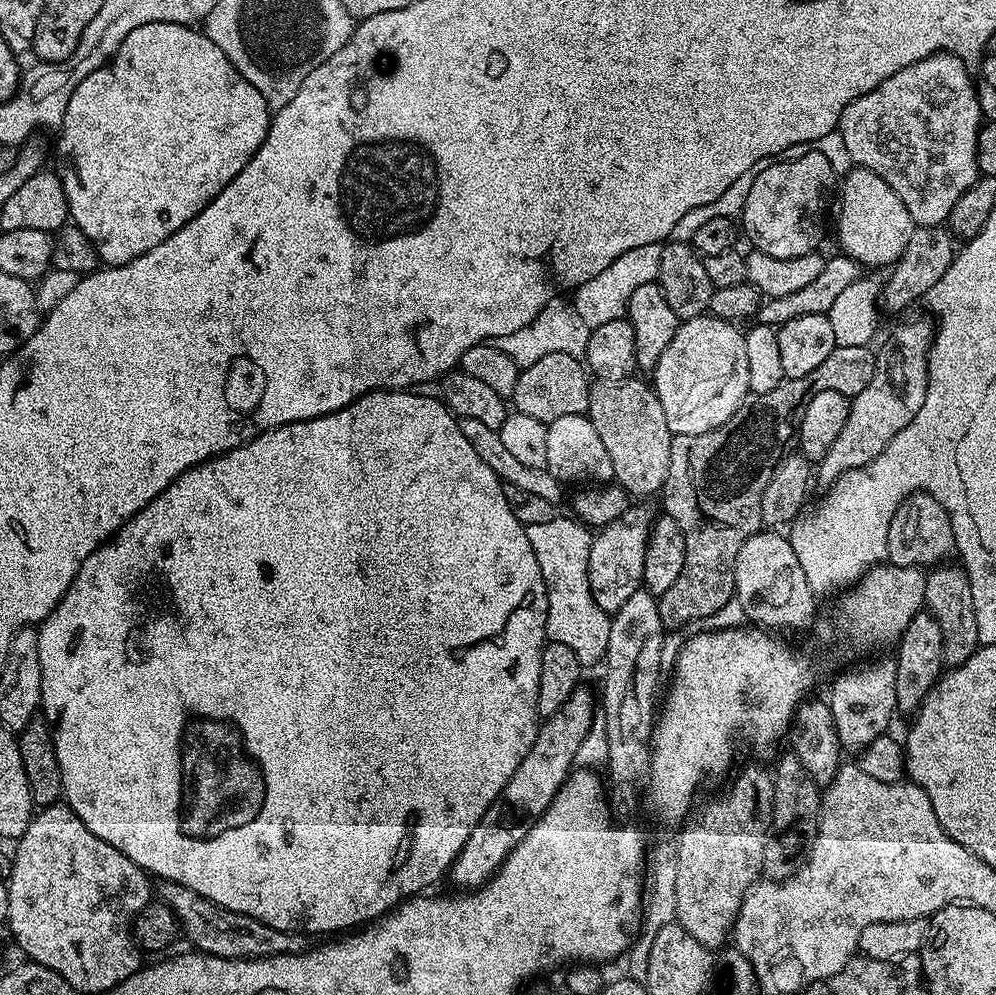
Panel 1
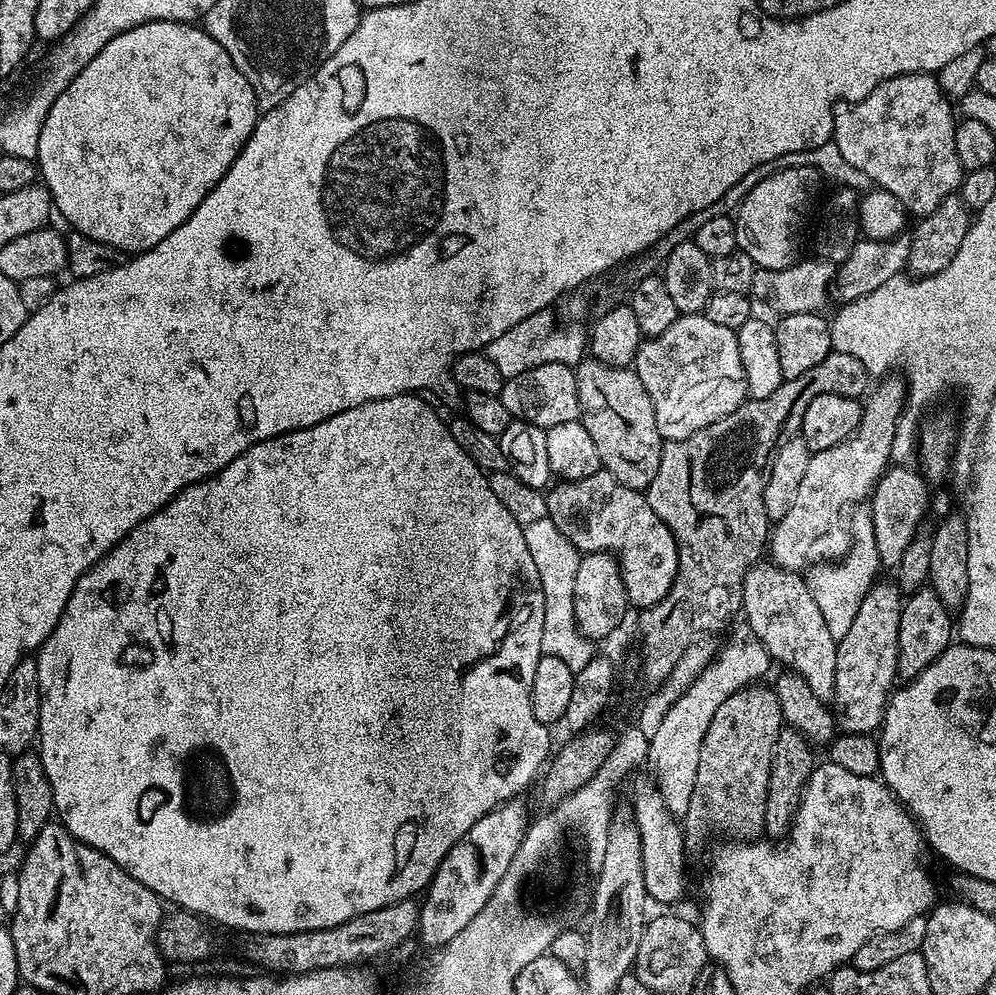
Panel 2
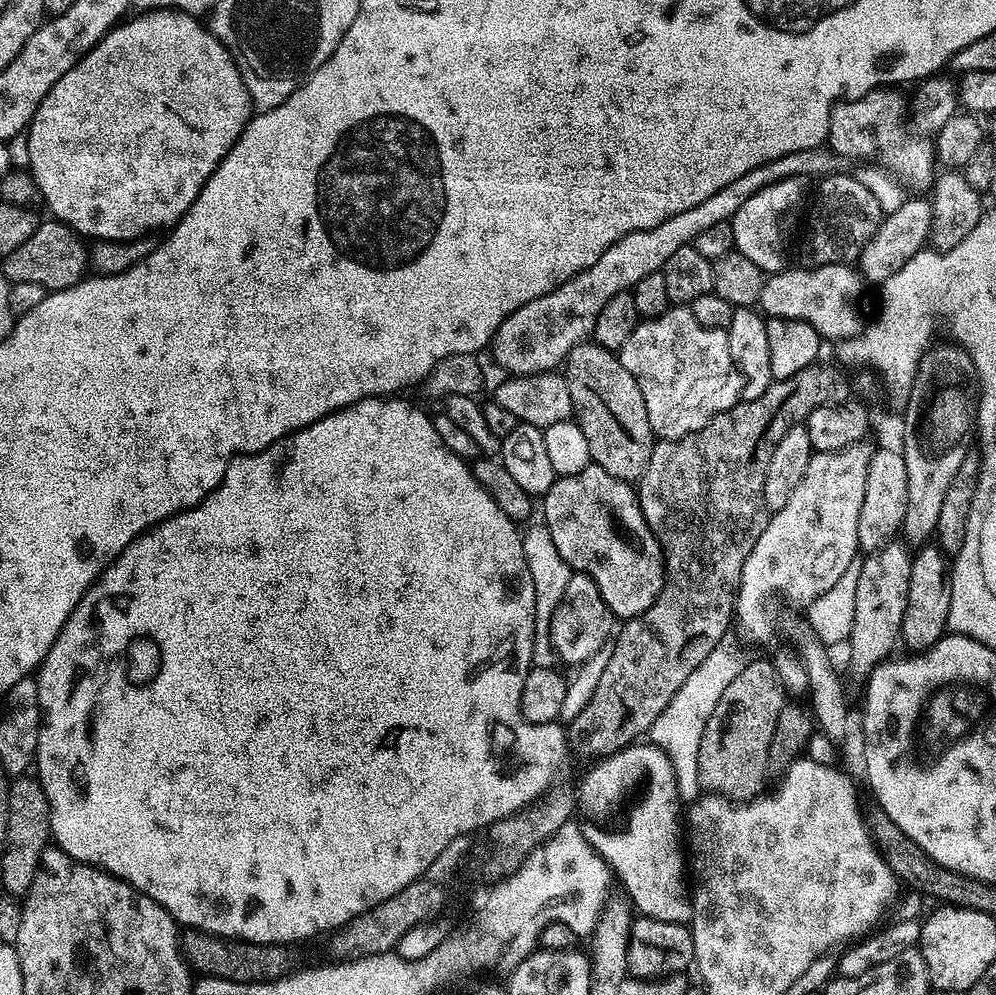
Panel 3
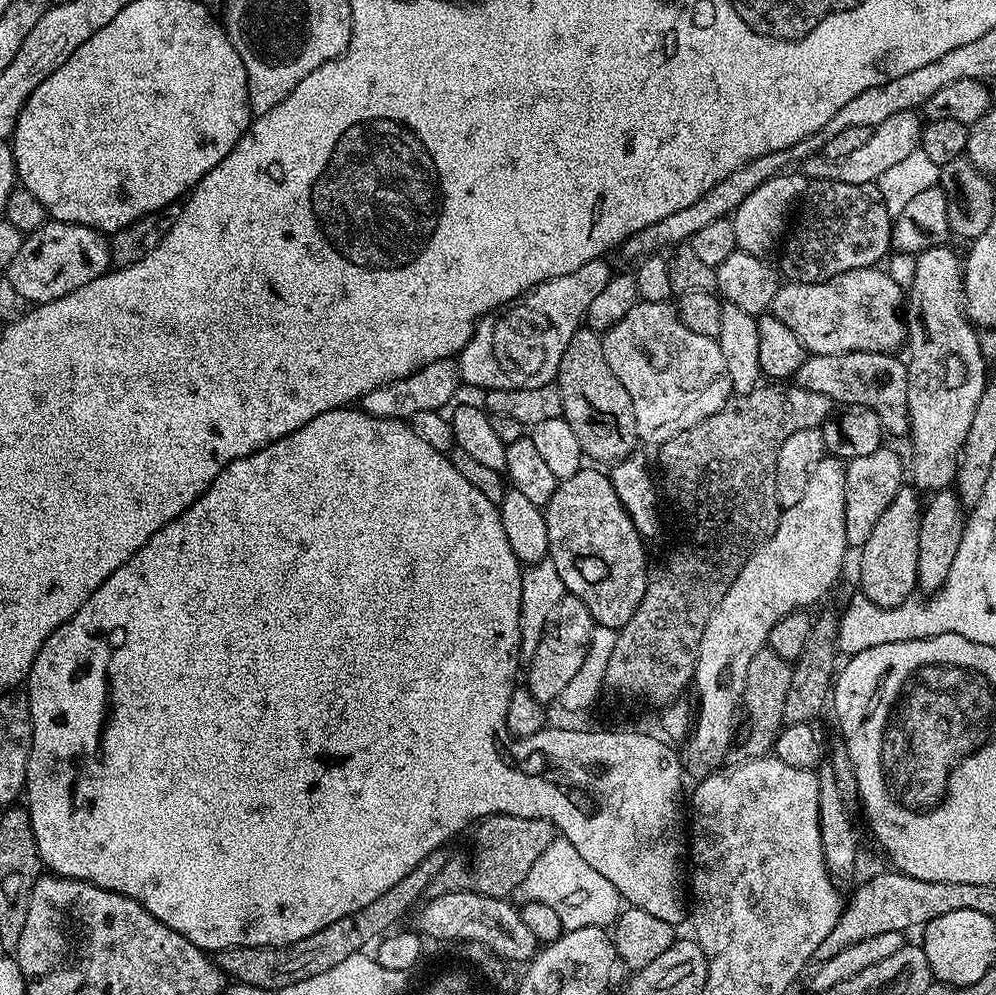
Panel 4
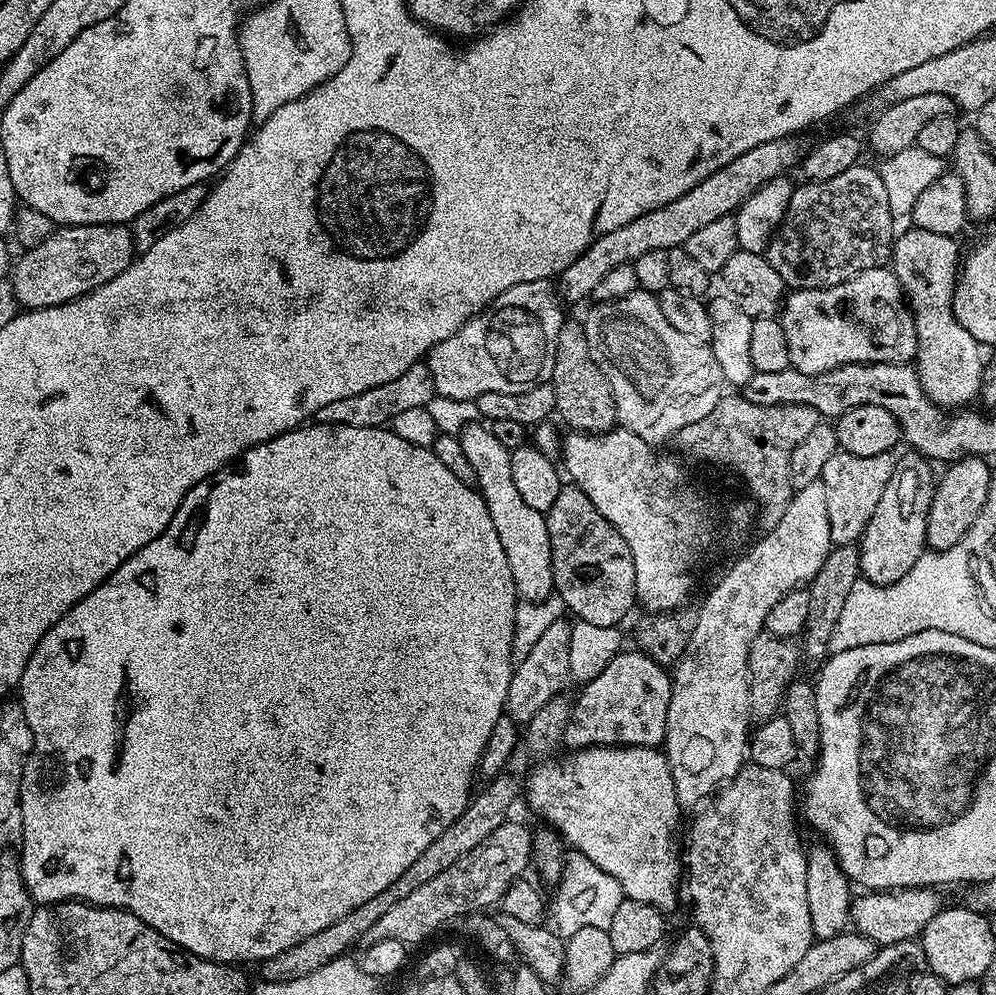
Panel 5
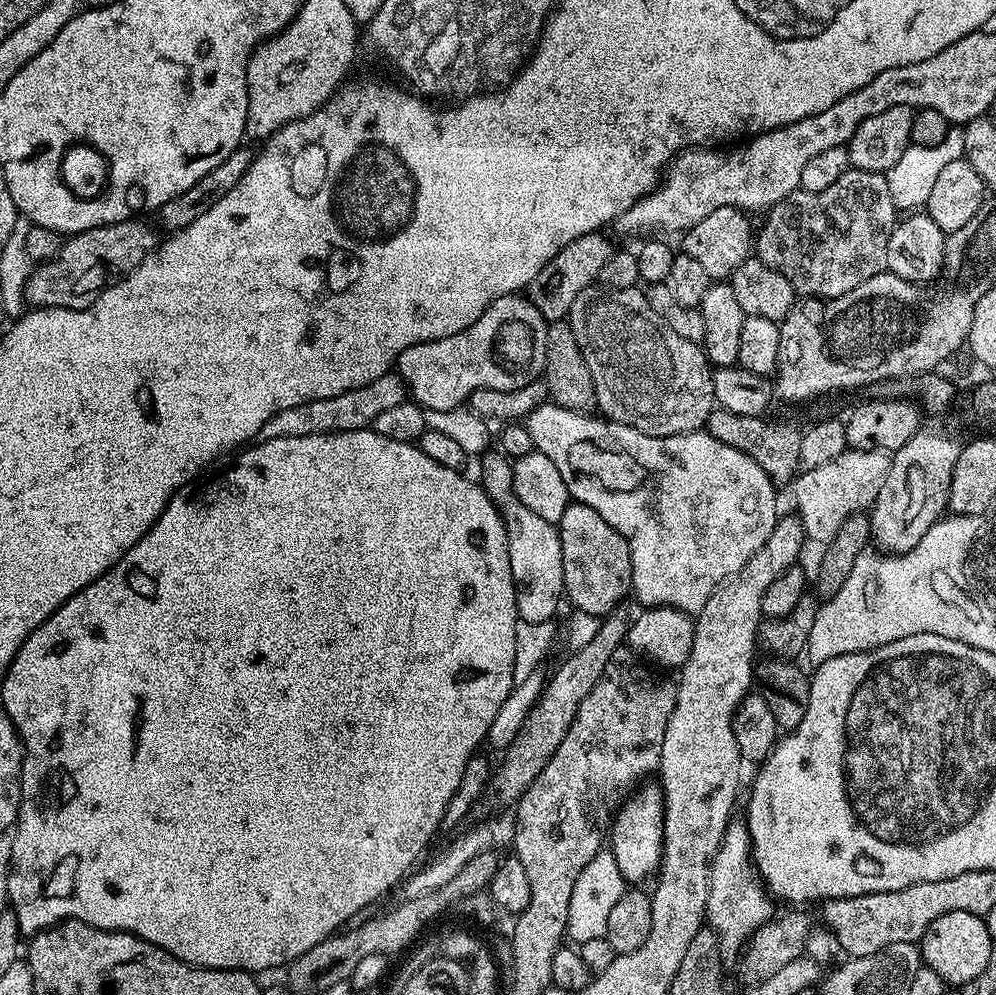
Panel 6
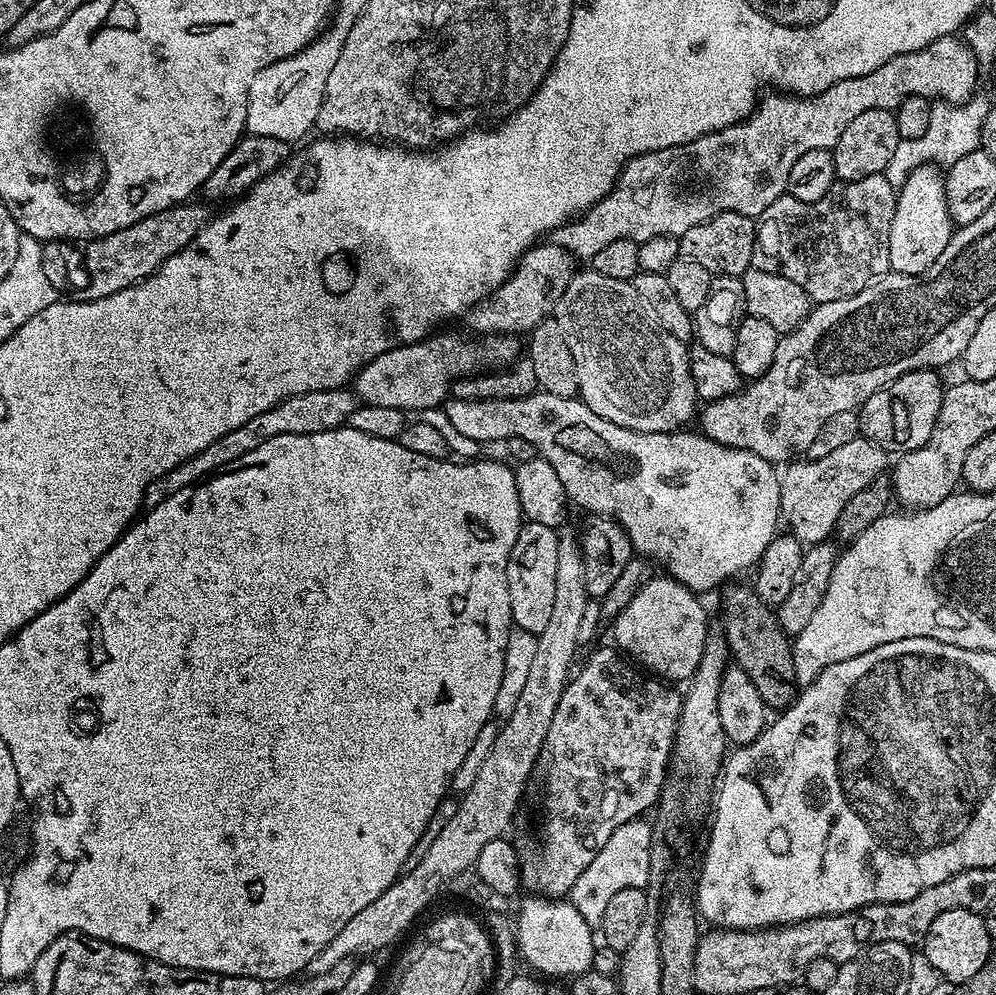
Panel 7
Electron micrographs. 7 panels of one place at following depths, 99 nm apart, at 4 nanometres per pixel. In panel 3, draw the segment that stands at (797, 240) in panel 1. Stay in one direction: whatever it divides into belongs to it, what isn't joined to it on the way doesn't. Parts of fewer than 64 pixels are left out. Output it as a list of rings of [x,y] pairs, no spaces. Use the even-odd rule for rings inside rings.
[[[802,176],[786,178],[782,182],[774,182],[758,194],[753,194],[731,218],[732,229],[734,230],[735,251],[741,252],[754,266],[758,266],[766,274],[783,272],[786,267],[784,251],[788,248],[788,239],[792,231],[797,231],[802,220],[802,209],[805,207],[804,195],[809,195],[809,181]]]

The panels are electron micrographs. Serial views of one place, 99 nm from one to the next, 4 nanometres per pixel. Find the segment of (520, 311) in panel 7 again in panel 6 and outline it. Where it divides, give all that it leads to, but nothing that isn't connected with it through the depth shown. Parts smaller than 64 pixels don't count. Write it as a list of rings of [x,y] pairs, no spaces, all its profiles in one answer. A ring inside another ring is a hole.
[[[591,232],[570,242],[565,248],[558,250],[558,254],[554,254],[554,258],[550,258],[550,262],[546,262],[546,266],[542,266],[542,270],[538,270],[538,274],[528,283],[528,299],[544,315],[545,320],[551,322],[565,319],[574,298],[599,281],[602,266],[606,266],[613,251],[614,245],[600,232]]]

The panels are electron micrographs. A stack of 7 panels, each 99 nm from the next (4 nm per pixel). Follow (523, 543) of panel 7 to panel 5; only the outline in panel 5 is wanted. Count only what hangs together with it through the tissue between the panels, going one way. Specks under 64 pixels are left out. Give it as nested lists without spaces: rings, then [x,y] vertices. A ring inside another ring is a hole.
[[[480,422],[471,424],[462,429],[459,438],[466,459],[470,461],[470,466],[474,466],[475,487],[486,502],[486,510],[490,510],[490,519],[494,522],[494,530],[498,530],[502,550],[506,550],[506,562],[514,578],[517,597],[521,601],[546,599],[554,592],[554,570],[547,515],[532,509],[518,495],[510,471],[511,451],[502,446],[498,438],[494,438],[491,427]]]

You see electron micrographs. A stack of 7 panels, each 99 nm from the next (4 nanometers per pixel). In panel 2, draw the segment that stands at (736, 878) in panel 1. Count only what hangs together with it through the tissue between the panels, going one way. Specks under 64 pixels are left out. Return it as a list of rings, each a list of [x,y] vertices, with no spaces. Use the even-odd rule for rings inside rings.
[[[753,682],[740,688],[722,702],[710,719],[709,729],[702,738],[701,754],[694,792],[690,806],[682,818],[684,842],[689,849],[696,848],[708,832],[725,832],[728,838],[756,838],[764,832],[766,818],[766,794],[770,786],[770,766],[772,755],[776,753],[776,739],[784,724],[780,704],[776,700],[775,687],[763,688],[760,682]]]

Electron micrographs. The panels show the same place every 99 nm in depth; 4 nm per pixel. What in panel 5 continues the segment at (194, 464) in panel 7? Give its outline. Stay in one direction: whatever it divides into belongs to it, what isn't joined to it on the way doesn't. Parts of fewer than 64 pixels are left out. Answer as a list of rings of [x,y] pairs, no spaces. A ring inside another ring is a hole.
[[[421,362],[410,366],[406,374],[398,374],[394,382],[382,382],[382,386],[374,386],[374,390],[362,390],[362,394],[350,394],[350,398],[338,398],[338,402],[330,402],[322,406],[314,420],[316,424],[335,426],[354,426],[355,428],[383,428],[391,425],[394,414],[410,410],[413,406],[426,408],[436,395],[434,378],[430,374],[427,363]]]

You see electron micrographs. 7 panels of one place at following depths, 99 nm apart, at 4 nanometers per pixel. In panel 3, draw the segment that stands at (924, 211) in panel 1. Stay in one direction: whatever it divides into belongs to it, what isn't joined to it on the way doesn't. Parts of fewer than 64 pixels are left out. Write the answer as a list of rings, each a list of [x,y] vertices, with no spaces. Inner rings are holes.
[[[885,86],[882,88],[876,88],[872,92],[868,92],[862,98],[857,100],[845,100],[841,99],[832,108],[832,113],[830,114],[830,126],[828,127],[828,139],[826,141],[827,147],[831,148],[832,151],[846,159],[848,162],[853,162],[859,158],[859,156],[881,156],[884,161],[882,161],[883,167],[887,169],[888,172],[892,174],[904,186],[905,189],[911,190],[913,188],[913,193],[924,194],[931,189],[932,185],[936,183],[938,179],[938,161],[936,158],[936,145],[931,139],[921,138],[919,135],[912,134],[909,140],[904,140],[904,124],[906,128],[906,96],[904,100],[903,91],[897,90],[892,86]]]

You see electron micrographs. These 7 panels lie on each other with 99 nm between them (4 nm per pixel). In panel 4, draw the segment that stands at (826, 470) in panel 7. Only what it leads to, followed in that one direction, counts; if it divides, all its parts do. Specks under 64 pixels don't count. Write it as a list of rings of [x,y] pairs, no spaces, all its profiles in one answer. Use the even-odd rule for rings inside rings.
[[[881,446],[874,454],[862,454],[846,464],[846,538],[849,549],[863,548],[866,538],[874,530],[874,522],[882,518],[882,510],[894,502],[894,494],[906,480],[906,464],[894,449]]]

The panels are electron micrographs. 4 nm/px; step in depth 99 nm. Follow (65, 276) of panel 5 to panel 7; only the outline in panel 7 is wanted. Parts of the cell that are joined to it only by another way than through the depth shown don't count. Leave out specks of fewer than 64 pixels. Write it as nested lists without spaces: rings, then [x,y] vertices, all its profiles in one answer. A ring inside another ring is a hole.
[[[192,203],[175,204],[173,208],[134,222],[134,226],[126,226],[114,234],[87,241],[85,248],[88,249],[82,252],[84,268],[88,271],[87,299],[97,300],[128,288],[131,284],[139,284],[147,276],[153,276],[171,256],[178,254],[178,250],[186,247],[210,219],[210,212],[203,208],[203,203]]]

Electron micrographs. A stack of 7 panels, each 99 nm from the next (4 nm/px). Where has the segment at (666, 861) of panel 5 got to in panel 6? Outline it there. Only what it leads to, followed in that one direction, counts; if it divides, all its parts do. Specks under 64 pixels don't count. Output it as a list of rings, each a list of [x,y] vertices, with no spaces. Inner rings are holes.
[[[648,783],[637,787],[634,795],[619,805],[610,824],[610,851],[614,854],[614,862],[618,862],[618,870],[622,870],[625,881],[628,882],[644,880],[647,876],[655,877],[664,849],[664,792],[659,783]]]

